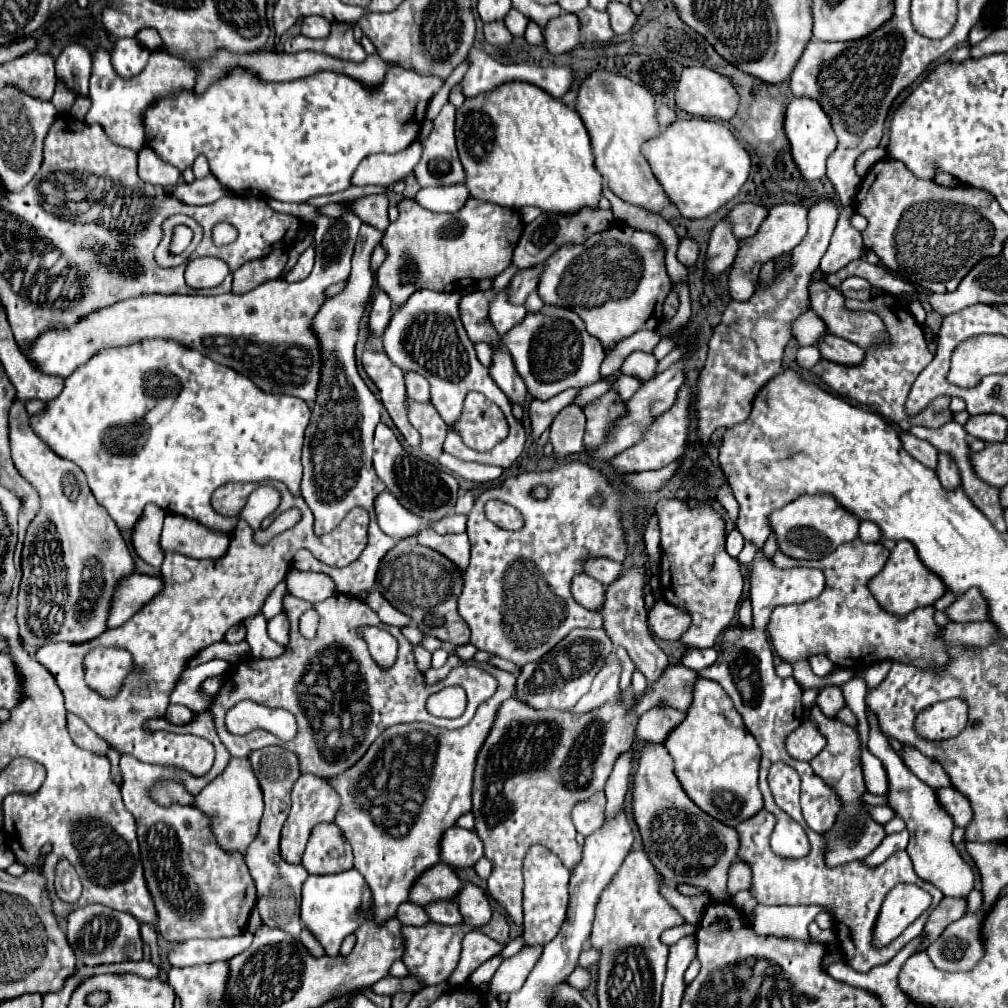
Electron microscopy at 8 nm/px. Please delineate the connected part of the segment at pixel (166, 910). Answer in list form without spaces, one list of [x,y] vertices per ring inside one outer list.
[[[198,713],[196,719],[188,725],[172,725],[166,719],[150,721],[152,729],[166,729],[172,733],[190,733],[208,739],[216,747],[214,767],[206,773],[206,777],[192,777],[182,773],[174,773],[172,767],[150,767],[150,763],[142,763],[136,757],[124,753],[120,759],[122,773],[122,797],[126,809],[134,815],[138,825],[138,841],[144,863],[146,883],[150,893],[154,895],[154,903],[158,903],[158,933],[168,943],[182,943],[186,939],[220,939],[234,937],[246,931],[248,915],[256,903],[256,887],[248,873],[242,855],[234,855],[222,851],[214,843],[214,835],[210,835],[210,819],[202,815],[196,807],[170,805],[162,807],[150,797],[150,789],[162,781],[162,777],[178,777],[178,781],[190,791],[202,791],[214,777],[218,777],[232,755],[222,745],[214,717],[210,713]]]

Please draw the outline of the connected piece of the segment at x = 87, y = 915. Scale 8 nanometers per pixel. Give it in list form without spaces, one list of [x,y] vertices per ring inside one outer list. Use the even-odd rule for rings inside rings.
[[[86,905],[66,915],[66,937],[80,965],[96,967],[104,963],[140,961],[142,959],[142,937],[140,924],[124,911],[114,911],[102,905]]]

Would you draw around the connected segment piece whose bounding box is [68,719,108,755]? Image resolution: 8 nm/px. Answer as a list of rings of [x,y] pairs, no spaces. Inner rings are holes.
[[[68,719],[68,729],[70,729],[70,737],[78,747],[92,751],[96,755],[106,755],[108,743],[104,739],[98,739],[98,735],[88,725],[84,725],[82,719]]]

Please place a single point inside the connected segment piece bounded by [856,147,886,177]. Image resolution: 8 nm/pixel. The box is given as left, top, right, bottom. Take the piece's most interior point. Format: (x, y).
(866, 161)

